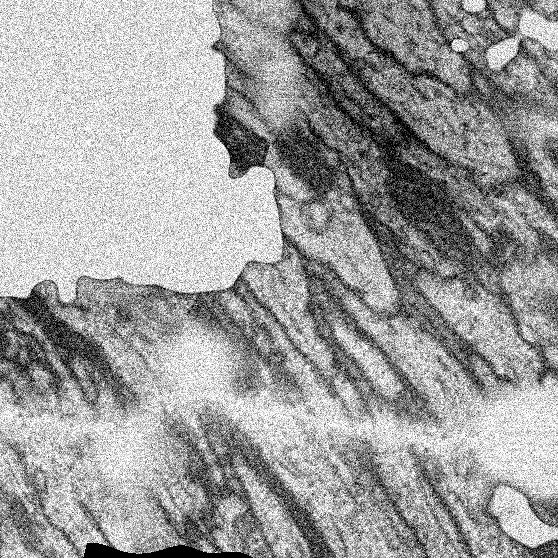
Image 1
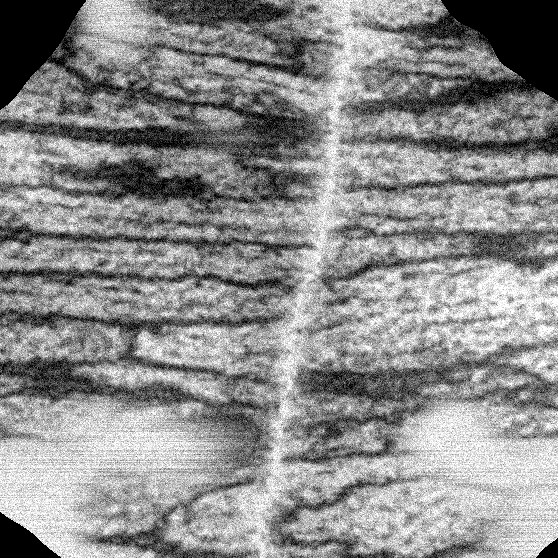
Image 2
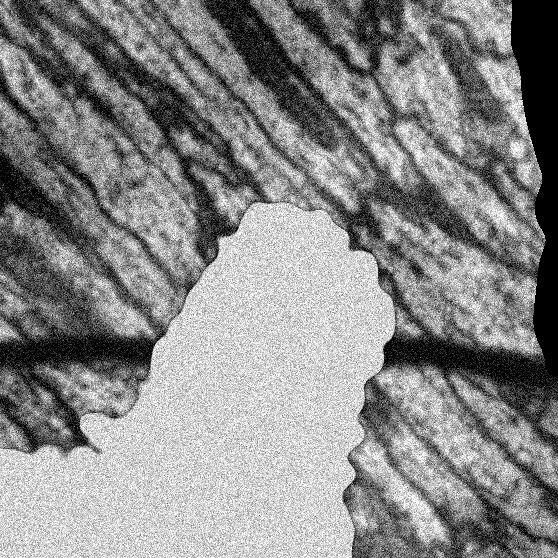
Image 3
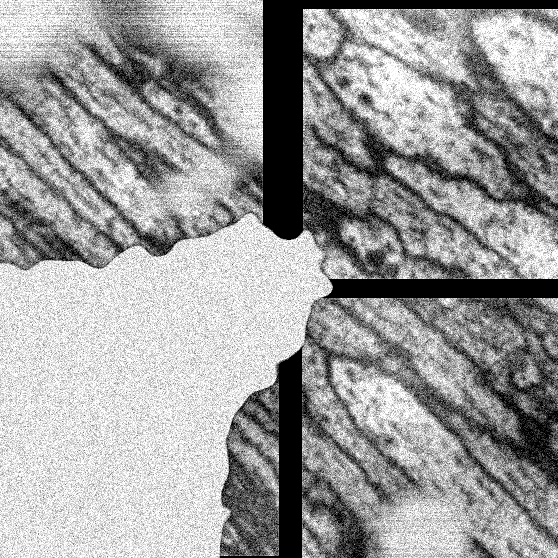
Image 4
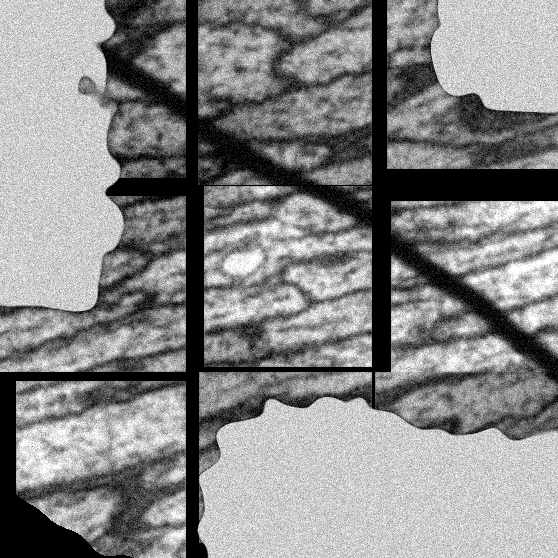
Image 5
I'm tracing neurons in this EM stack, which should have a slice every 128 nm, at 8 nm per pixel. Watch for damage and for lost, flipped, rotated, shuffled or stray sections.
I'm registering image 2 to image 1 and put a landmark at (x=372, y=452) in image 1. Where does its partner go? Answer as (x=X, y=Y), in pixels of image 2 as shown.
(x=97, y=225)

